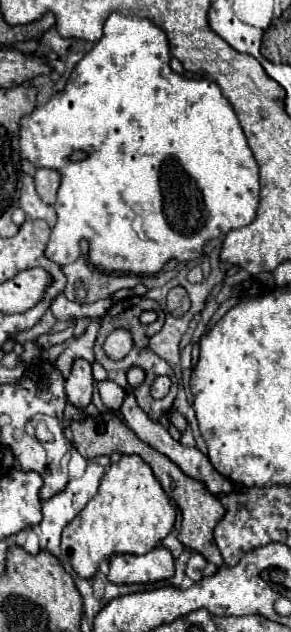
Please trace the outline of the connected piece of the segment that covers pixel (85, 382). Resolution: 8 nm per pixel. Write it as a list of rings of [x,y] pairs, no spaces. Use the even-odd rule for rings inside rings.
[[[76,360],[72,364],[72,372],[64,382],[66,396],[68,400],[78,406],[86,408],[92,402],[92,390],[94,390],[94,378],[92,378],[92,368],[90,362],[86,360]]]

